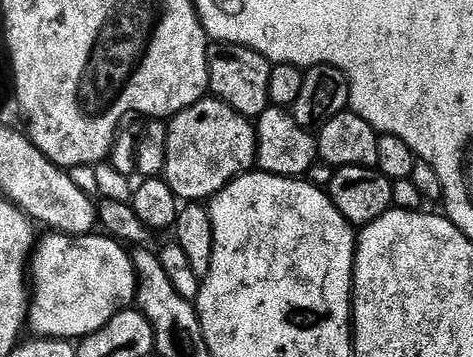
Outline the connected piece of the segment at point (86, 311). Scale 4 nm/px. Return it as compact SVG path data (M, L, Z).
M49 233L46 236L40 240L31 260L31 302L27 323L30 328L33 326L34 336L80 341L103 329L111 317L126 310L136 300L137 271L133 268L130 252L118 240L104 233L79 236Z

